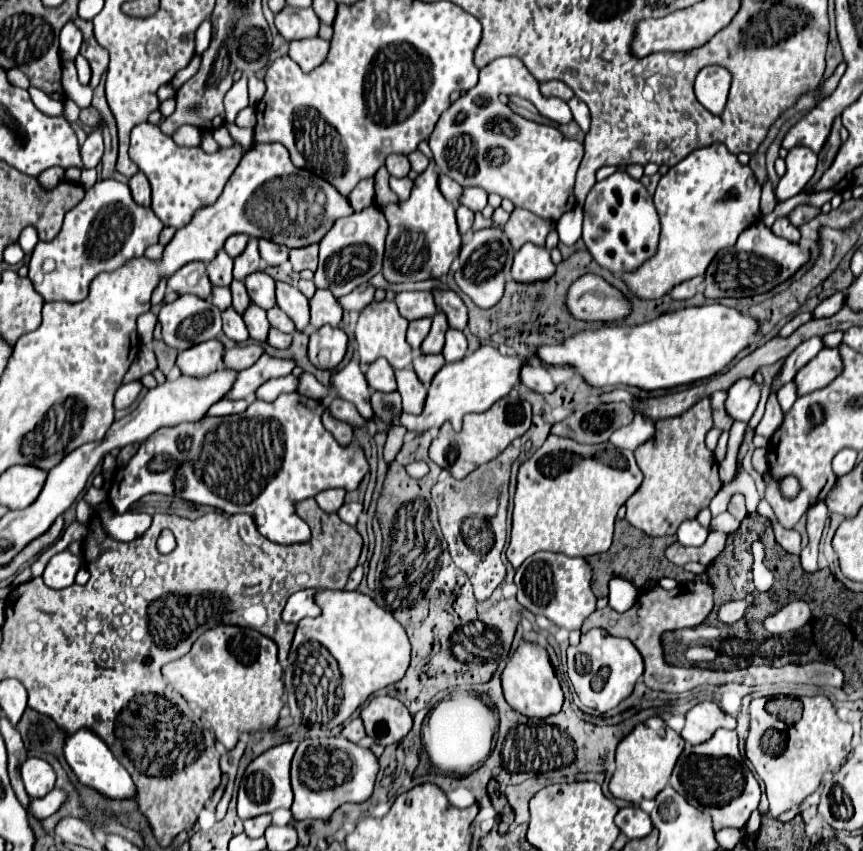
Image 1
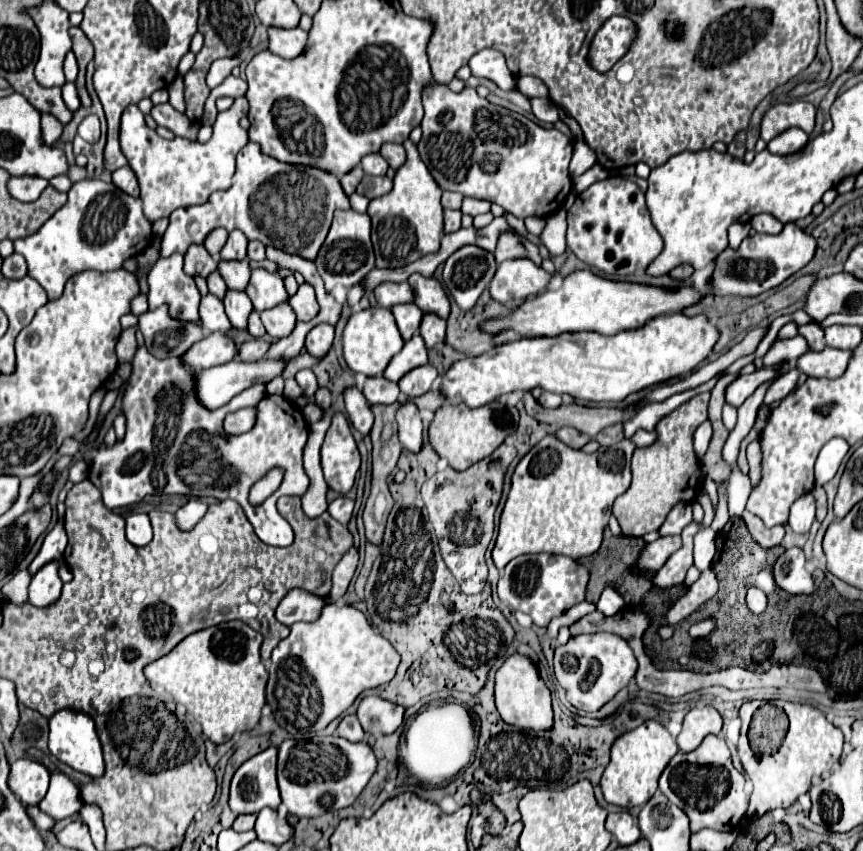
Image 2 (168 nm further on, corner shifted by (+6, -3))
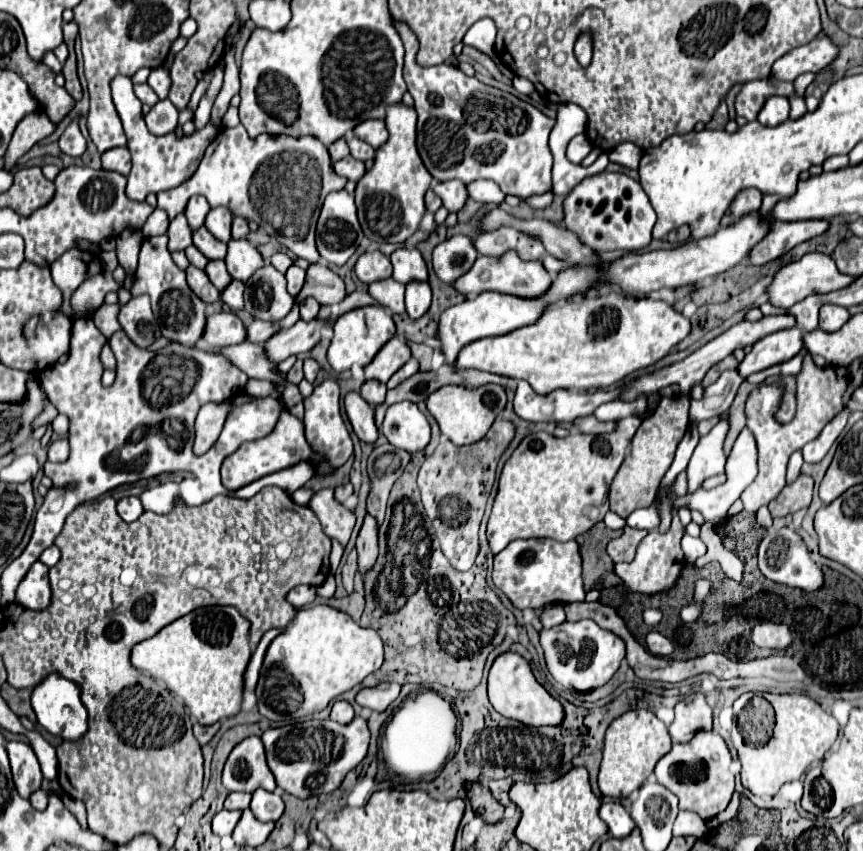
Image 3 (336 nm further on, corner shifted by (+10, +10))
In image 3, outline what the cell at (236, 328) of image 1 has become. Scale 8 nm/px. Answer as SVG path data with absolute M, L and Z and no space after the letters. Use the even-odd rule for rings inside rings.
M188 266L186 268L186 280L188 280L188 286L192 288L192 292L198 298L202 298L204 302L212 304L212 302L220 300L218 290L214 290L214 286L210 286L210 280L206 278L204 270L198 270L196 266Z

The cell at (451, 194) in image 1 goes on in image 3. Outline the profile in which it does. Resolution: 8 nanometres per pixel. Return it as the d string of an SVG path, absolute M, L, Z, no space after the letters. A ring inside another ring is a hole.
M450 180L450 182L438 182L432 188L440 198L442 198L442 206L448 212L460 212L468 200L468 190L464 182L458 180Z

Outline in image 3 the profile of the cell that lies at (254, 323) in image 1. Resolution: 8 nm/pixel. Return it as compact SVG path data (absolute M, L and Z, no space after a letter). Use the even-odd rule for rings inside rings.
M208 260L208 264L206 264L206 276L210 278L210 282L218 288L218 290L222 290L222 288L226 288L228 284L230 284L230 274L228 274L228 270L226 270L226 264L224 262L218 262L218 260Z

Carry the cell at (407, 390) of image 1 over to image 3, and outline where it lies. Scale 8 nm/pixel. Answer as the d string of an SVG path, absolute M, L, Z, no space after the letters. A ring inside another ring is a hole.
M414 402L392 404L382 422L382 434L400 450L420 452L430 442L430 424Z

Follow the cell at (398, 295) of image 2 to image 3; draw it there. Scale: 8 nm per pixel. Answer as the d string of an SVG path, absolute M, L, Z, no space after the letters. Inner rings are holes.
M368 250L368 252L360 254L354 270L356 270L358 280L364 284L392 276L392 264L390 264L388 256L384 256L380 250Z

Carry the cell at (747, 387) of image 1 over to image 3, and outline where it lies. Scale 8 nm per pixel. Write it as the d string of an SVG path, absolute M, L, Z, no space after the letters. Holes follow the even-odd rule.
M794 326L790 330L778 330L774 334L768 334L762 340L758 340L752 346L752 350L738 364L738 372L742 378L748 378L752 372L758 372L768 366L794 358L796 354L802 352L802 348L804 348L802 330L798 326Z

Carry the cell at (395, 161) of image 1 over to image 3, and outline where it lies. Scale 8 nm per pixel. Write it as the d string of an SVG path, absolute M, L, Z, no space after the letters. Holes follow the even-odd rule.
M354 136L354 138L348 138L348 146L350 146L350 154L352 154L354 158L362 160L362 162L374 158L374 148L372 148L370 144L362 142L362 140L356 138L356 136Z

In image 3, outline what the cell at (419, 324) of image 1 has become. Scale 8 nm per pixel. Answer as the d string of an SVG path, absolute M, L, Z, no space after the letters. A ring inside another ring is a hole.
M384 278L370 284L368 294L378 300L378 304L388 306L392 312L404 312L404 286L400 282L394 282L394 278Z

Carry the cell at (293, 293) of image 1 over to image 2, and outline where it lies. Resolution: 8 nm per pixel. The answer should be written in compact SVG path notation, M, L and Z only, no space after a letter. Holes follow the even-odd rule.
M256 269L252 271L250 283L246 287L246 295L252 299L254 309L266 311L278 303L288 303L290 295L284 287L284 279L278 277L276 273L268 273L266 269Z

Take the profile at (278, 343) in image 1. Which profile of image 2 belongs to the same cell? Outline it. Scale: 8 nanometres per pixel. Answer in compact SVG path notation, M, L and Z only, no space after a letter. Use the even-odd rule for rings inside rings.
M254 311L254 313L250 315L250 319L248 319L248 333L250 333L252 337L256 337L256 339L260 339L260 337L266 335L266 329L262 327L262 321L260 321L258 311Z

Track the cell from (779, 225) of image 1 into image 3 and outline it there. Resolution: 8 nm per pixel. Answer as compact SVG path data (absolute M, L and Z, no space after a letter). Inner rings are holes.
M742 190L742 194L738 194L738 198L734 198L734 202L730 202L730 212L732 212L732 216L740 218L750 210L758 210L760 204L762 204L760 190Z

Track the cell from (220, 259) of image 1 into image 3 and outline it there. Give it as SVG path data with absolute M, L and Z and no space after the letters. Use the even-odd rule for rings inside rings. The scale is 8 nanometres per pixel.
M178 214L176 218L170 220L170 226L168 226L168 250L174 252L174 250L184 250L186 246L192 244L192 230L184 218L184 214Z

